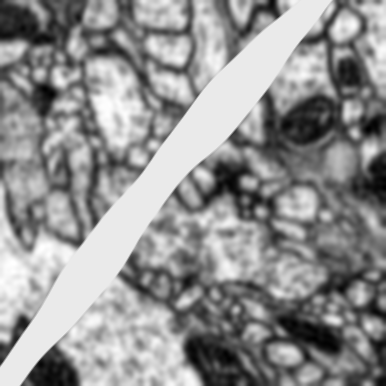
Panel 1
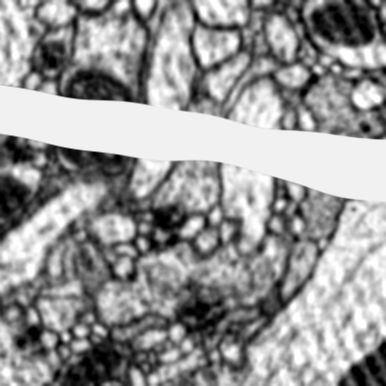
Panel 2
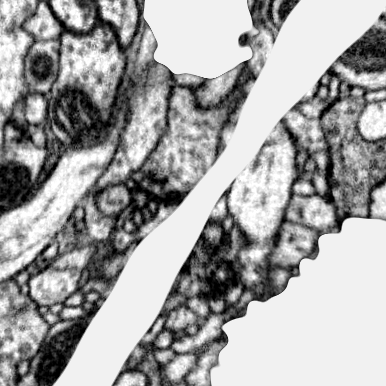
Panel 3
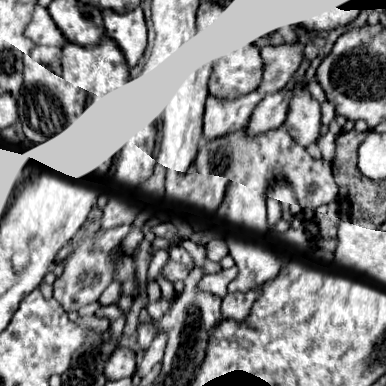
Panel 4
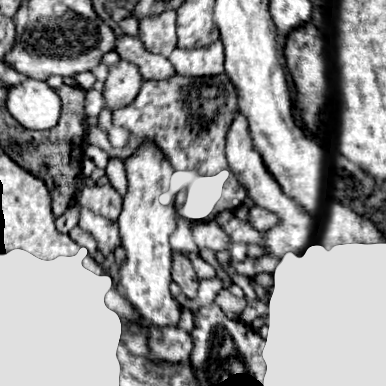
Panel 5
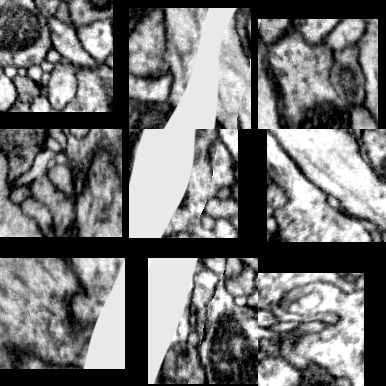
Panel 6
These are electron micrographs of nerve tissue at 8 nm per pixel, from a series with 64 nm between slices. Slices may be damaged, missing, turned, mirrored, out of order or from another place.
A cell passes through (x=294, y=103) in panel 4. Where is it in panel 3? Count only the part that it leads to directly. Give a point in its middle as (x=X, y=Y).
(x=259, y=45)

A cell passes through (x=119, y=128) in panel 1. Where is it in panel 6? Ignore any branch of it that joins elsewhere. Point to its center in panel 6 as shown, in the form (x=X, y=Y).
(x=102, y=265)

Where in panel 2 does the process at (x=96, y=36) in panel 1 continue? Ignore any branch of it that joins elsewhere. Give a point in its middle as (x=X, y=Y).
(x=266, y=65)

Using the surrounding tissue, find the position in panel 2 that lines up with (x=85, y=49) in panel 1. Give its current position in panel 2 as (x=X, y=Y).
(x=288, y=69)

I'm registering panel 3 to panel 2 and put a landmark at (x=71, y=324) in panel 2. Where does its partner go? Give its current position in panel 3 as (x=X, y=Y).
(x=60, y=295)

